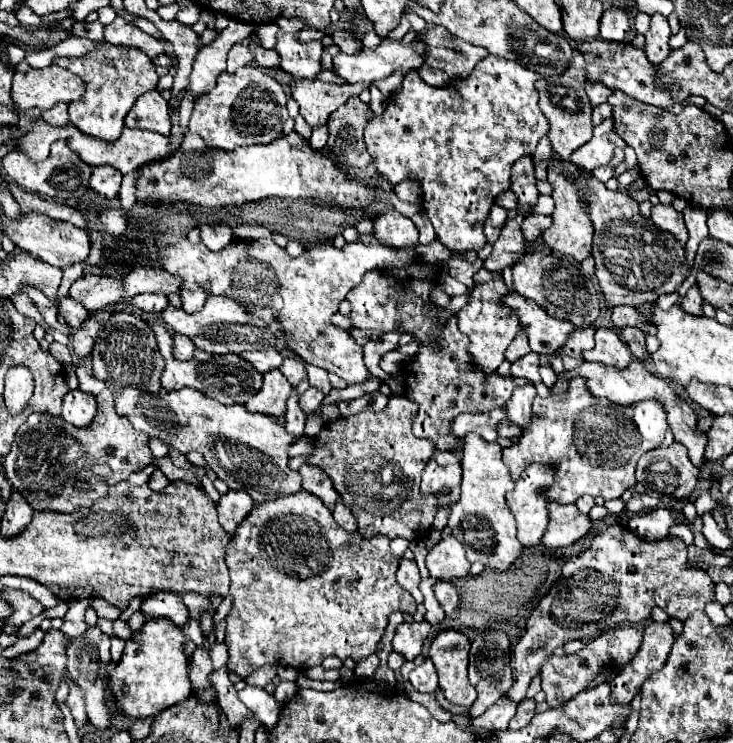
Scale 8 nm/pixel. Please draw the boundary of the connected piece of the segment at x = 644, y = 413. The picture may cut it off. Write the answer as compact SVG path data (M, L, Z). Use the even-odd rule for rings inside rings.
M577 376L571 378L569 390L565 394L551 394L549 398L535 396L533 400L533 424L529 432L521 436L521 440L503 450L503 462L509 468L513 480L529 464L545 464L553 468L553 484L549 488L541 488L539 492L557 504L573 504L583 494L589 496L603 496L605 500L619 498L625 490L637 484L635 480L635 466L637 460L659 446L667 432L665 410L655 400L643 400L631 408L623 408L613 404L605 398L593 398L589 388L585 386L585 378ZM627 418L633 420L637 430L621 430L619 420ZM545 424L563 424L563 426L545 426ZM591 426L605 428L605 442L609 448L591 448Z

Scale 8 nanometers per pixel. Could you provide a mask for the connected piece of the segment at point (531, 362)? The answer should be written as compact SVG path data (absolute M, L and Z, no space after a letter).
M529 352L515 364L511 364L511 374L517 378L527 378L531 382L539 382L539 354Z

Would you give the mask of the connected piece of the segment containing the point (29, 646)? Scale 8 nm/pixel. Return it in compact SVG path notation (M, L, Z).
M37 628L31 635L20 638L17 643L5 648L2 651L1 657L13 659L21 655L27 654L40 645L40 640L44 637L44 632Z

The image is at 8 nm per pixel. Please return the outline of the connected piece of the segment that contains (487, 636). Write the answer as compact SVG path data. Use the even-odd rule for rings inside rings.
M485 630L477 634L471 642L471 652L469 652L469 682L477 690L477 700L473 702L469 714L471 718L481 716L491 704L495 704L511 686L513 686L513 676L511 676L511 666L509 666L509 640L507 634L501 630Z

